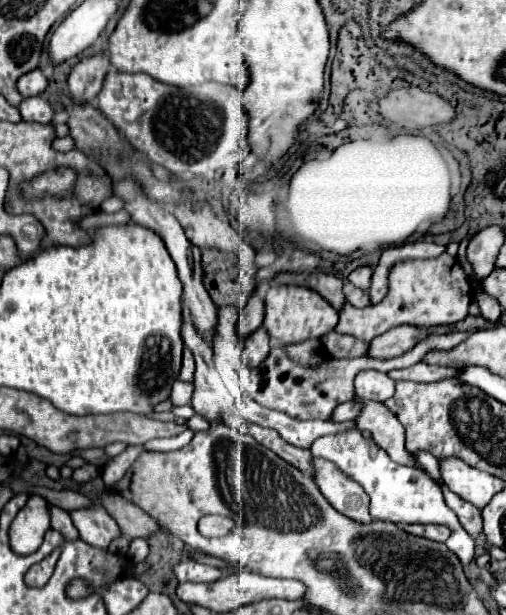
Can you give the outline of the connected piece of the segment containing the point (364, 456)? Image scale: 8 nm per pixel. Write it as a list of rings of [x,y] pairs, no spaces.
[[[346,429],[342,433],[318,437],[312,445],[312,453],[316,457],[334,461],[334,465],[338,465],[348,477],[354,477],[364,487],[364,491],[370,497],[372,519],[382,519],[392,523],[402,521],[402,523],[450,525],[452,537],[445,544],[450,551],[458,555],[468,573],[468,565],[474,559],[474,541],[470,541],[470,535],[460,527],[458,517],[454,517],[454,511],[446,505],[442,489],[422,469],[394,463],[384,449],[380,449],[372,439],[364,439],[358,429]]]

